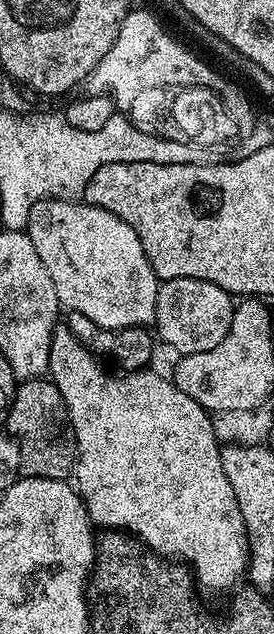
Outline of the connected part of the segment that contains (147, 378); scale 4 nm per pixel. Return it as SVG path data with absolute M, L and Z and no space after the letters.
M59 323L54 326L52 347L48 355L48 377L60 391L74 428L76 464L72 470L72 481L82 497L86 514L95 526L106 525L102 527L110 531L125 531L145 543L150 552L185 563L201 588L203 585L204 588L211 589L214 593L222 593L230 588L233 590L239 584L237 581L247 576L250 564L250 544L246 534L244 515L240 515L240 503L236 503L236 491L232 491L232 483L228 483L228 475L224 475L222 449L220 444L218 445L217 435L214 434L214 425L210 422L211 414L200 403L196 403L196 399L184 395L184 391L180 391L180 387L176 387L169 376L161 377L158 373L150 373L151 371L130 371L122 375L126 377L113 377L98 366L98 361L99 358L95 354L79 343L69 324Z

